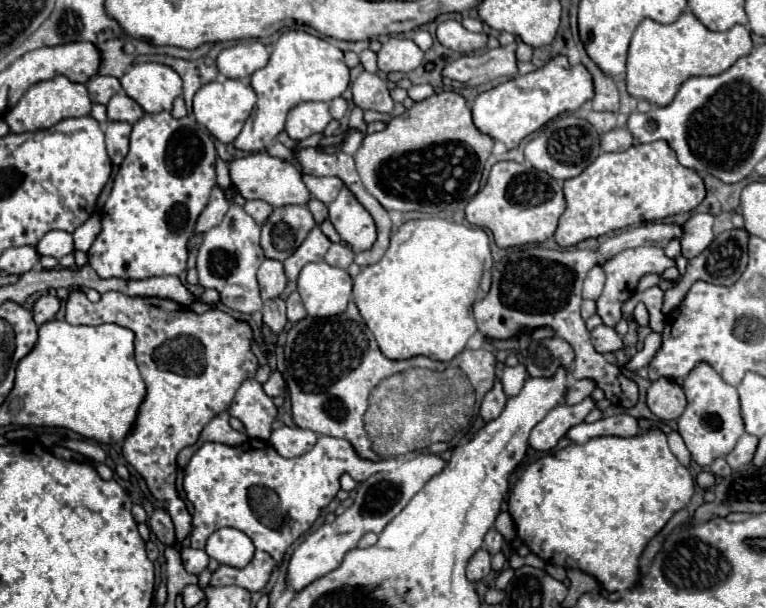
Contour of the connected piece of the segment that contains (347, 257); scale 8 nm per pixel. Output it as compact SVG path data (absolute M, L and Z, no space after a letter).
M331 244L331 248L327 250L327 254L325 254L325 262L327 264L331 264L331 266L339 266L339 268L349 268L349 264L353 262L353 250L349 248L349 246L345 246L345 244Z

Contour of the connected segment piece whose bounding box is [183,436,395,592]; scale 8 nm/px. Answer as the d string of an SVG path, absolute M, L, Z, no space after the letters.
M319 436L315 448L297 458L283 458L263 440L247 440L243 446L205 442L183 470L183 490L193 504L191 546L207 542L217 528L231 526L245 532L255 544L255 556L245 568L219 566L211 576L211 586L241 586L249 592L265 588L271 570L283 560L285 550L313 526L319 512L339 492L339 476L349 472L355 482L363 482L377 472L387 472L395 460L369 462L355 454L351 444L341 438Z

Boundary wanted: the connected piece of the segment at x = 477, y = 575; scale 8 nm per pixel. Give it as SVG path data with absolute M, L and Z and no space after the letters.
M481 548L473 554L473 558L467 564L467 578L471 582L477 582L483 580L489 572L491 572L491 554L485 548Z

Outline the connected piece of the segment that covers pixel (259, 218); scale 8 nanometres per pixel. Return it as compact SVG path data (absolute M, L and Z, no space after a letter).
M249 200L243 208L245 208L247 214L251 214L251 216L255 218L257 224L263 224L263 222L269 218L271 210L273 210L267 202L261 202L261 200Z

